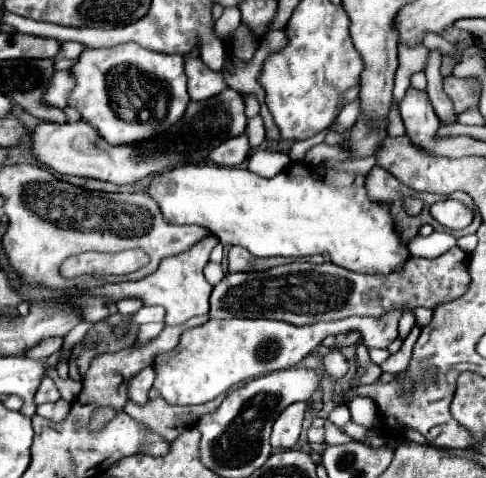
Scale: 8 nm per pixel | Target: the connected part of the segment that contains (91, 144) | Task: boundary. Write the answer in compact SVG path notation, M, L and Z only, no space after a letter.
M226 88L216 98L204 102L190 102L184 118L178 124L174 124L162 136L140 142L136 146L108 146L102 138L96 136L90 124L80 120L74 124L42 122L32 130L30 154L38 160L38 164L58 174L96 178L122 186L122 184L134 184L144 176L158 174L180 164L202 162L212 148L220 146L228 138L244 134L244 130L246 130L244 98L236 90Z

